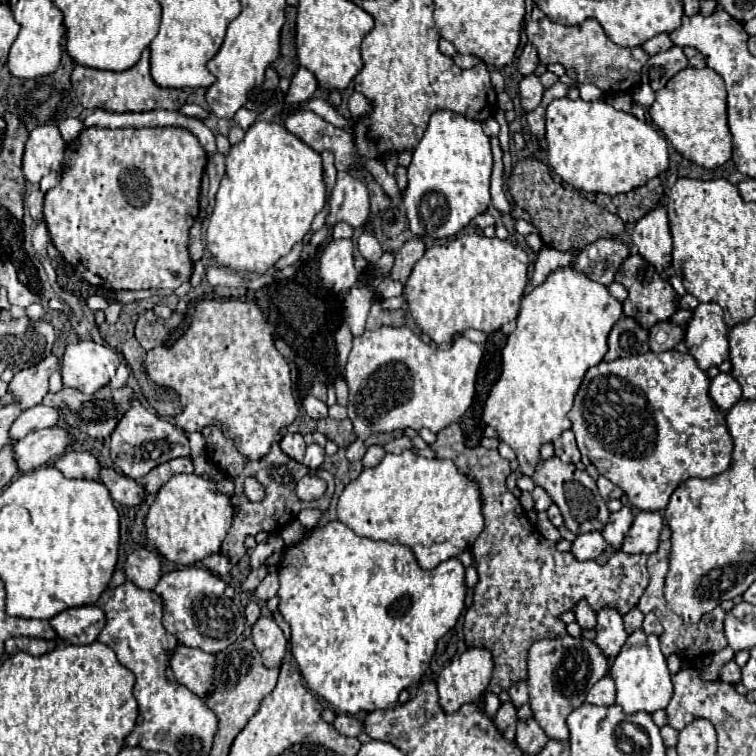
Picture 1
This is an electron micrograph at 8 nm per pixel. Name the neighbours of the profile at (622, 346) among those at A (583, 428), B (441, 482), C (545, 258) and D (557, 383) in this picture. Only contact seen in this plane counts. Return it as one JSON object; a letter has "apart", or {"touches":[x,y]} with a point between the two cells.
{"A":{"touches":[627,356]},"B":"apart","C":"apart","D":{"touches":[608,335]}}

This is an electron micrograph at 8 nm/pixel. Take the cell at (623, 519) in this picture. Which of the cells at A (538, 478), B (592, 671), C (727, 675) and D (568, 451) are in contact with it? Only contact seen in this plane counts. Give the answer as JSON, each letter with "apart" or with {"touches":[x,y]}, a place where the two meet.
{"A":{"touches":[607,522]},"B":"apart","C":"apart","D":"apart"}

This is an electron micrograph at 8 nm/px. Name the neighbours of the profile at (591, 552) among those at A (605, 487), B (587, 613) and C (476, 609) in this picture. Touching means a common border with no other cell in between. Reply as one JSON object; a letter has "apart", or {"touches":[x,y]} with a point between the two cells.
{"A":"apart","B":"apart","C":{"touches":[580,560]}}

